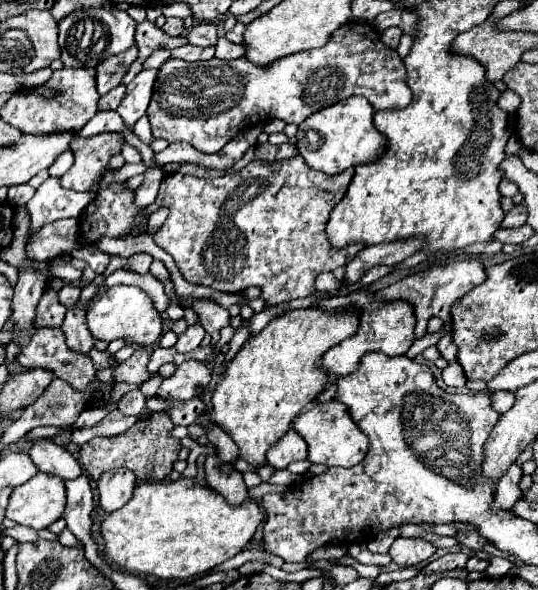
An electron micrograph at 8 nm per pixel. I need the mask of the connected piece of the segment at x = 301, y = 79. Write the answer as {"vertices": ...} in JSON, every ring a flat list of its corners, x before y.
{"vertices":[[347,23,333,33,329,43,319,49,301,51,289,57,283,57,271,63,267,69,249,63,245,57,235,61,181,61,169,59,161,69,155,83,155,93,147,109,151,133,155,139,187,141,197,151,217,153,227,141,231,141,241,129,263,125,269,119,283,119,285,123,301,123,309,115,317,113,323,107,329,107,337,101,343,101,351,95,363,95,369,99,375,111,381,109,403,109,411,101,411,91,405,83,405,65,395,49,389,49,381,43,381,35,367,23]]}

